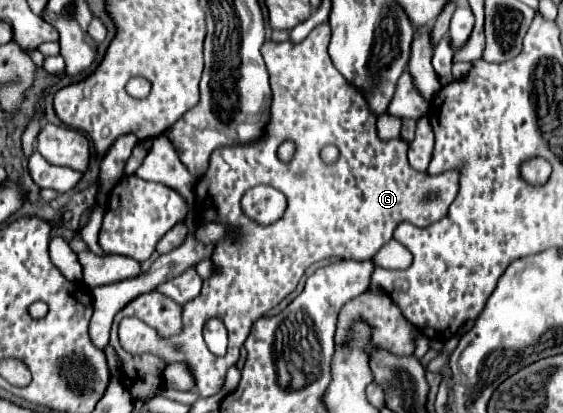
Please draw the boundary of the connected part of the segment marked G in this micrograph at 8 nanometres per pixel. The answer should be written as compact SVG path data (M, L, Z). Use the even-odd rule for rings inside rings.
M321 23L301 43L265 41L261 47L273 89L271 123L265 141L253 147L215 149L211 153L209 171L195 185L196 206L198 212L202 214L197 215L198 219L235 225L241 229L241 237L225 239L225 243L217 245L213 253L215 273L203 281L201 295L182 307L183 333L175 335L173 339L159 339L157 331L153 331L147 325L133 325L133 321L121 321L119 341L125 351L129 353L153 351L155 355L161 355L161 359L165 359L167 363L175 361L189 363L195 373L195 389L199 391L201 397L217 395L223 389L225 371L237 363L239 349L243 347L255 319L263 317L283 297L295 291L301 275L311 263L329 257L353 259L353 261L371 259L393 237L393 231L401 221L411 221L417 227L427 227L439 221L447 213L453 199L457 197L459 191L457 171L447 171L437 177L413 171L411 165L407 163L407 141L403 139L381 141L377 137L377 117L365 107L365 99L361 99L361 93L347 87L345 79L341 79L341 73L333 67L327 55L329 35L331 35L329 23ZM285 139L293 139L297 143L297 155L293 157L291 163L283 163L277 159L277 147ZM329 143L339 145L341 153L333 165L325 165L319 159L319 151ZM259 183L271 185L287 197L287 209L283 217L271 223L267 229L253 229L253 221L241 209L243 193ZM429 195L433 195L433 209L423 209ZM209 317L221 317L225 321L225 327L229 331L229 347L225 357L213 355L203 341L203 323Z

